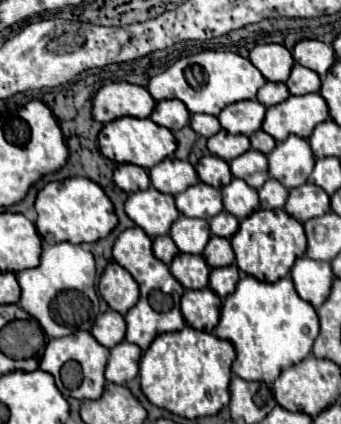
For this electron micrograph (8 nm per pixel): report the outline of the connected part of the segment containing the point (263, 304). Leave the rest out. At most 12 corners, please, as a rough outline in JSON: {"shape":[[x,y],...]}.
{"shape":[[244,274],[214,332],[232,372],[274,382],[310,354],[318,316],[288,276]]}

